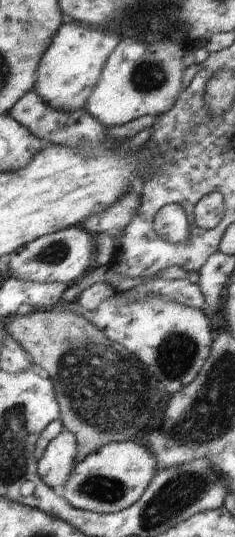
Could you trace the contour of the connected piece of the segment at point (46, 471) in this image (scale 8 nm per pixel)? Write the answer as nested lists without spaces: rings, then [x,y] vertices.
[[[62,430],[48,442],[37,461],[37,474],[48,487],[59,491],[66,483],[78,462],[77,451],[77,439],[68,430]]]

